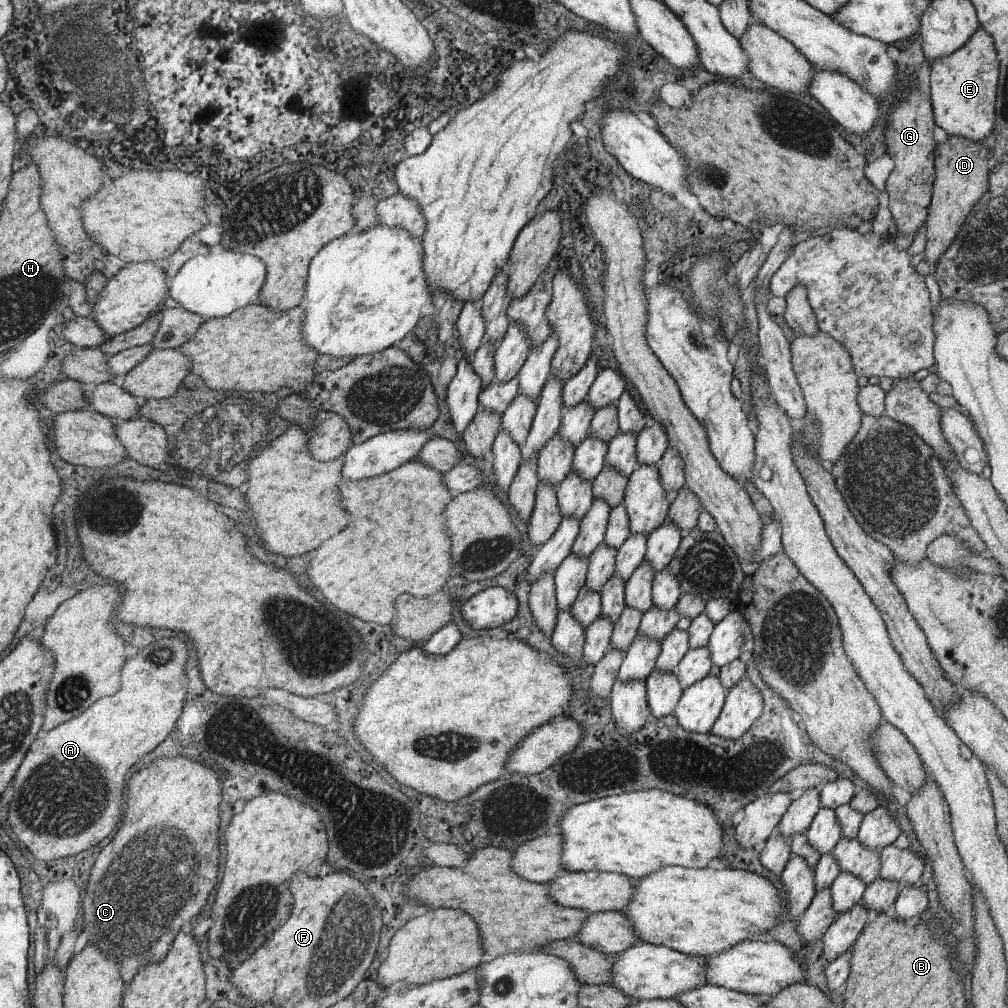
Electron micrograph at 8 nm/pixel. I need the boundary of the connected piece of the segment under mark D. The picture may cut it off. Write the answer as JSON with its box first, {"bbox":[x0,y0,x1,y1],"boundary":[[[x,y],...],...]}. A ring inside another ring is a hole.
{"bbox":[925,137,993,268],"boundary":[[[949,137],[945,144],[935,150],[935,180],[926,229],[925,261],[936,268],[940,258],[958,237],[969,212],[989,189],[989,174],[993,160],[984,141],[974,142],[961,137]]]}

